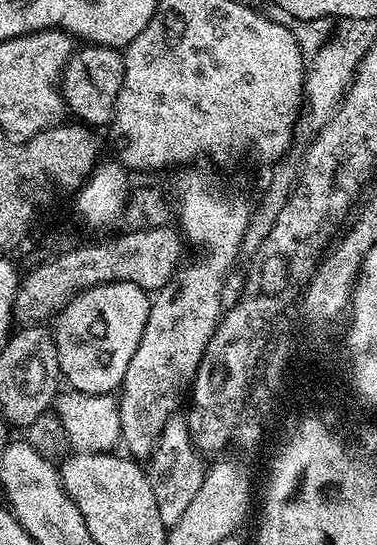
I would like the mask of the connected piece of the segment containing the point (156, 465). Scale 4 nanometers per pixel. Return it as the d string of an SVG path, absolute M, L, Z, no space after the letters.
M173 416L165 424L163 434L155 445L149 459L149 473L153 484L153 496L157 496L157 512L166 526L173 527L184 515L193 496L203 489L205 458L195 448L191 433L187 430L187 420L183 416Z

